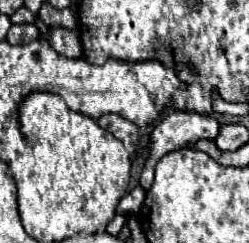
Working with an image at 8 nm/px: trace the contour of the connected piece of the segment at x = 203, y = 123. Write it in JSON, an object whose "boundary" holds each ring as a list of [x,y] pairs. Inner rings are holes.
{"boundary":[[[169,112],[149,134],[149,156],[141,172],[141,186],[145,190],[151,188],[153,168],[161,156],[195,144],[197,140],[213,140],[219,134],[219,126],[215,118],[197,112]]]}

